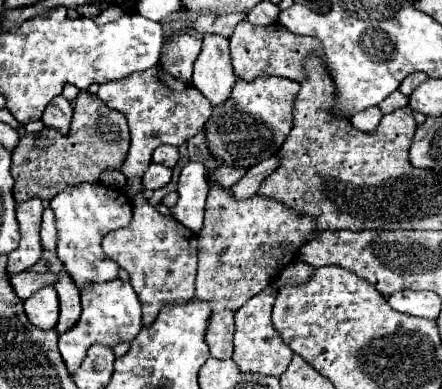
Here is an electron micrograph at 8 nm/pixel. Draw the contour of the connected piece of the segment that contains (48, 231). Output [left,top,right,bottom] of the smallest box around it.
[42,209,56,245]

